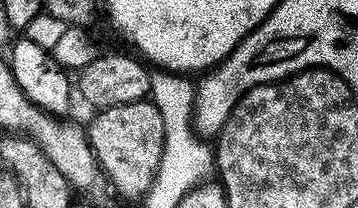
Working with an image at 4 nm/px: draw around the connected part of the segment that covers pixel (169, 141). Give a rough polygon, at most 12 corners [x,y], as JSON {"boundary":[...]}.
{"boundary":[[158,68],[148,96],[163,115],[162,169],[212,170],[193,127],[196,84]]}

